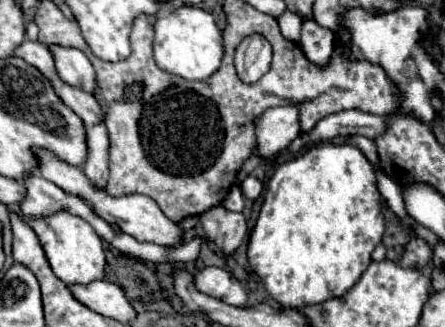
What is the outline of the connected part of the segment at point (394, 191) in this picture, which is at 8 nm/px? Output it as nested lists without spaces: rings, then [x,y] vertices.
[[[377,170],[377,186],[379,186],[381,196],[383,196],[385,202],[389,204],[389,208],[391,208],[399,218],[407,216],[405,204],[403,204],[403,194],[401,194],[403,190],[401,190],[401,186],[399,186],[393,178],[389,178],[383,170]]]

